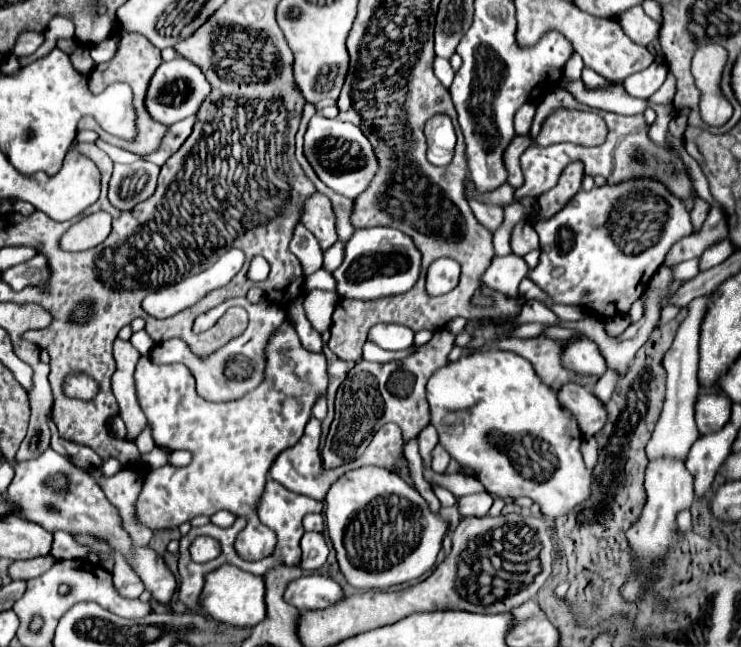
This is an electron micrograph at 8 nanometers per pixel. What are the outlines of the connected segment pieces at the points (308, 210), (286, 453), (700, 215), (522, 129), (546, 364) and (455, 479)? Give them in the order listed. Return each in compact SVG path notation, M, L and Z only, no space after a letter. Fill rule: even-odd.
M315 192L305 202L301 224L305 224L315 234L315 238L319 240L323 250L327 250L337 240L337 226L335 226L333 206L331 206L329 198L319 194L319 192Z
M309 418L307 426L305 426L305 432L301 436L301 440L293 446L293 448L287 448L283 450L277 460L273 462L271 466L271 472L269 476L273 480L277 480L279 484L283 484L287 490L291 492L297 492L297 494L303 494L303 496L309 496L309 498L315 498L315 500L323 500L329 486L347 470L351 470L355 466L353 464L345 464L337 470L325 470L323 464L321 464L321 456L319 456L319 434L321 434L321 424L317 418Z
M697 196L697 198L695 198L695 206L693 206L693 210L691 210L691 222L693 222L693 228L695 228L693 232L701 230L703 222L705 222L705 218L707 218L707 210L709 210L707 202Z
M525 104L523 108L517 110L517 114L515 114L515 132L519 136L529 134L529 126L531 126L533 114L535 114L535 106L533 104Z
M537 336L533 340L519 340L519 338L509 338L509 340L501 340L497 344L497 348L501 350L511 350L521 354L523 358L527 358L533 368L537 370L539 378L553 388L561 388L567 382L579 382L579 384L595 384L597 376L591 378L579 378L575 374L571 374L569 370L565 370L561 366L561 350L563 350L565 342L557 342L557 340L549 340L545 336Z
M427 468L425 470L425 478L427 478L427 482L435 482L435 484L447 488L457 498L461 498L465 494L473 494L473 492L481 492L483 490L483 486L481 486L481 482L477 478L471 478L471 476L461 474L461 472L447 476L447 474L435 474L431 468Z

